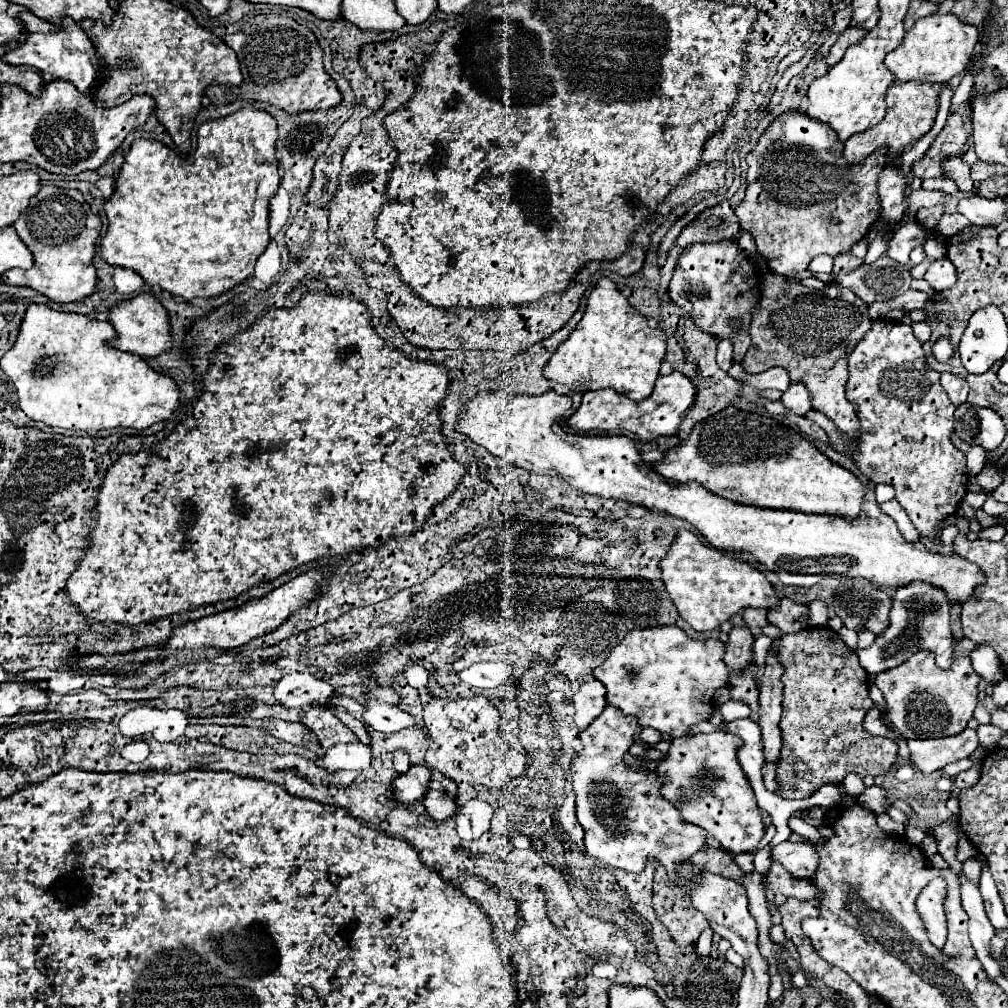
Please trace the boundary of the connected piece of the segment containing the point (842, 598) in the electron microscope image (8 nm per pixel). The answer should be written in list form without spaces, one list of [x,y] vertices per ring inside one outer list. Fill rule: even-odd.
[[[861,580],[847,588],[847,592],[845,588],[835,590],[831,606],[847,628],[881,634],[889,622],[891,598],[881,588],[873,588],[873,584]]]

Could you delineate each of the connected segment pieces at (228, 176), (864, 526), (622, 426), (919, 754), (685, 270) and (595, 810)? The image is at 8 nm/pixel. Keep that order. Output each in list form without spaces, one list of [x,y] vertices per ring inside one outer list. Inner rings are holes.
[[[247,104],[241,110],[203,122],[193,156],[179,156],[157,140],[135,140],[119,170],[115,190],[103,210],[109,226],[101,240],[101,258],[111,266],[135,270],[147,284],[161,286],[183,300],[211,298],[253,274],[257,258],[269,246],[269,200],[279,188],[275,118]]]
[[[547,390],[539,396],[523,396],[523,394],[507,394],[507,392],[481,392],[473,400],[469,400],[459,416],[459,422],[455,426],[457,432],[469,436],[475,444],[487,448],[493,456],[499,456],[501,460],[515,464],[519,468],[525,468],[529,472],[537,474],[557,474],[565,482],[569,482],[573,488],[579,488],[581,492],[595,494],[601,498],[613,498],[623,500],[629,504],[653,508],[659,512],[667,512],[671,516],[683,518],[689,524],[693,524],[713,548],[729,550],[735,554],[751,554],[757,564],[767,566],[771,570],[777,570],[779,580],[789,586],[811,586],[815,584],[817,574],[839,574],[849,578],[865,578],[877,586],[885,588],[899,588],[907,586],[911,582],[925,582],[931,586],[937,586],[945,592],[947,600],[951,604],[963,604],[969,598],[975,598],[975,588],[985,584],[985,574],[981,568],[967,558],[961,558],[957,554],[943,556],[929,552],[921,542],[907,542],[887,514],[881,512],[875,498],[875,492],[868,490],[862,506],[861,514],[857,520],[847,520],[843,516],[835,514],[805,514],[797,510],[771,510],[771,508],[755,508],[755,506],[739,506],[739,502],[727,502],[725,498],[719,498],[711,494],[709,490],[703,490],[697,482],[671,482],[659,474],[653,474],[653,468],[645,464],[639,456],[639,450],[633,440],[627,436],[579,436],[579,434],[567,434],[561,428],[561,417],[572,405],[569,396],[557,394],[555,390]]]
[[[673,372],[669,376],[659,376],[653,388],[653,394],[641,402],[633,402],[627,396],[615,392],[613,388],[585,392],[581,406],[567,420],[567,424],[577,432],[627,430],[627,432],[633,432],[639,440],[649,442],[657,436],[675,436],[685,412],[693,404],[693,398],[695,398],[695,388],[691,386],[691,380],[679,372]]]
[[[963,730],[957,736],[937,740],[909,740],[913,766],[919,770],[941,770],[949,762],[967,758],[979,746],[975,730]]]
[[[721,240],[721,242],[695,242],[683,250],[677,260],[673,278],[669,282],[669,298],[675,306],[679,306],[687,316],[693,318],[695,326],[715,338],[727,338],[733,342],[733,362],[743,362],[745,352],[749,348],[747,322],[751,320],[751,310],[761,298],[759,290],[759,274],[757,266],[751,264],[749,256],[745,256],[737,242]],[[731,318],[741,318],[743,330],[731,330]]]
[[[605,706],[605,710],[585,728],[585,732],[579,736],[583,742],[583,750],[577,754],[577,758],[571,760],[571,780],[573,780],[573,790],[575,790],[575,804],[577,804],[577,820],[585,830],[585,848],[587,854],[597,858],[599,862],[611,866],[611,868],[621,868],[627,872],[643,872],[647,858],[655,858],[659,864],[669,868],[669,876],[677,876],[677,866],[685,860],[689,860],[695,852],[699,852],[705,844],[713,844],[713,838],[707,830],[689,824],[681,818],[679,810],[675,804],[665,800],[661,796],[661,786],[663,780],[657,778],[655,772],[647,774],[641,770],[627,768],[623,762],[625,754],[637,740],[635,736],[641,734],[641,726],[637,724],[635,716],[625,716],[619,708],[615,706]]]

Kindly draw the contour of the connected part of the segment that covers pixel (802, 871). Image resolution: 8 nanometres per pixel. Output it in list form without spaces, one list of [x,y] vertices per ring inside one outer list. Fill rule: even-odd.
[[[781,842],[773,848],[773,858],[779,860],[791,874],[803,878],[813,878],[819,864],[819,854],[813,844],[807,842]]]

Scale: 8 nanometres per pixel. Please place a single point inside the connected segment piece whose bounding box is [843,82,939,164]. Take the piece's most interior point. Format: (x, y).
(911, 106)

